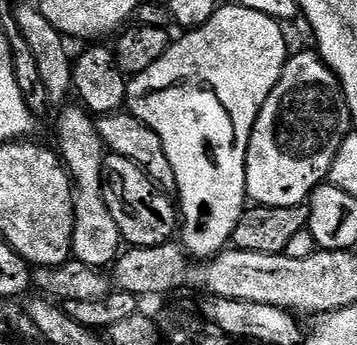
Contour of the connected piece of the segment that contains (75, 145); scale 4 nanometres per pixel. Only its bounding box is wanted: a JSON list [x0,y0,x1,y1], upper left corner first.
[54,103,122,270]

